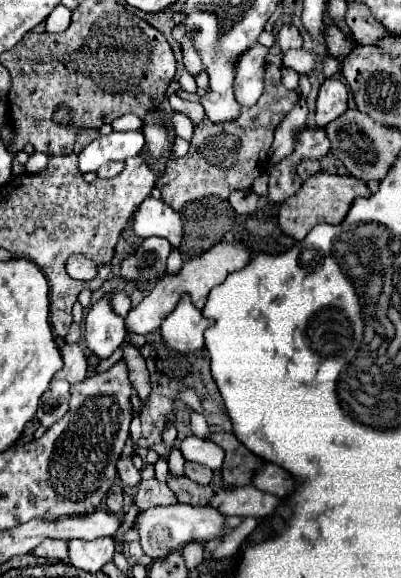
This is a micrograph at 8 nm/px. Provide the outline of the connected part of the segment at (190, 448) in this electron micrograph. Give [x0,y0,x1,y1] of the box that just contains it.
[180,435,224,470]

